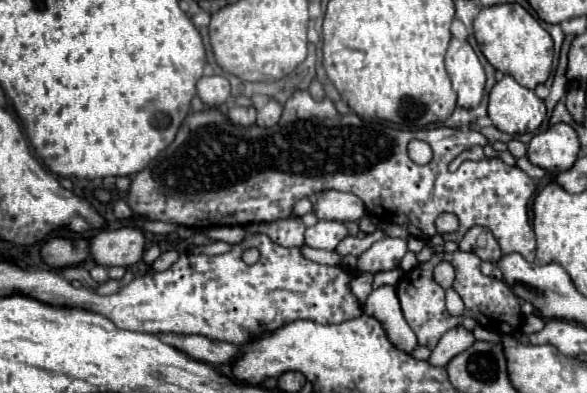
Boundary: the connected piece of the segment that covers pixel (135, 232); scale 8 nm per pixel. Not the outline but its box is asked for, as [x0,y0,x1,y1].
[92,227,146,267]

